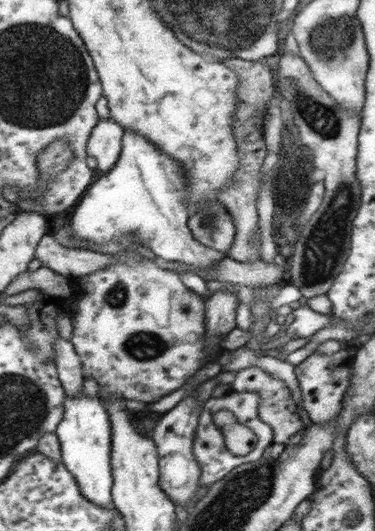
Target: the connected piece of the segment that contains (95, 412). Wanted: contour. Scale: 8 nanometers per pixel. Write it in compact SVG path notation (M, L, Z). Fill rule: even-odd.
M80 392L78 396L66 396L64 401L64 414L62 420L56 426L56 436L59 438L61 445L62 462L66 468L76 478L76 484L80 488L82 496L88 502L94 502L98 508L115 508L112 500L112 423L110 415L104 409L104 404L99 396L89 397Z

